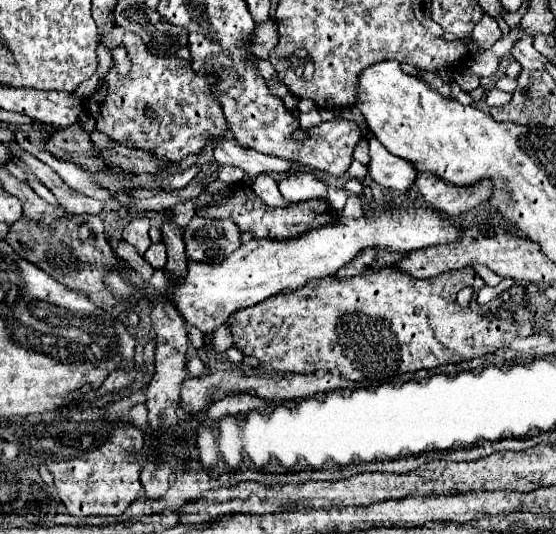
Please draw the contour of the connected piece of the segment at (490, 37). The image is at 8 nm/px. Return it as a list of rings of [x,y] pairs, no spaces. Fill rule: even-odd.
[[[482,17],[478,21],[478,25],[474,27],[470,39],[484,51],[484,49],[490,49],[500,37],[502,37],[502,31],[500,31],[496,19],[494,17]]]

